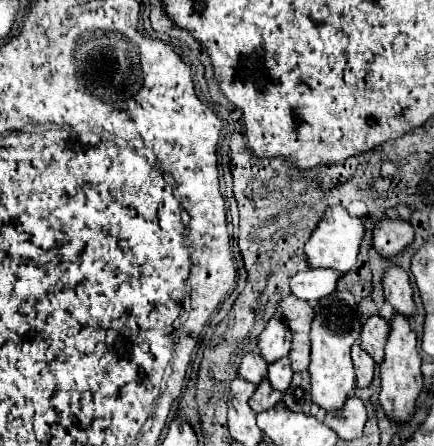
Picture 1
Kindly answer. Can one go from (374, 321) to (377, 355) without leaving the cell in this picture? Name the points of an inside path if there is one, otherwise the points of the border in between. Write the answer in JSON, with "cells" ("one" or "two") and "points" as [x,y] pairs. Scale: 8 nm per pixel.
{"cells":"one","points":[[365,334]]}

